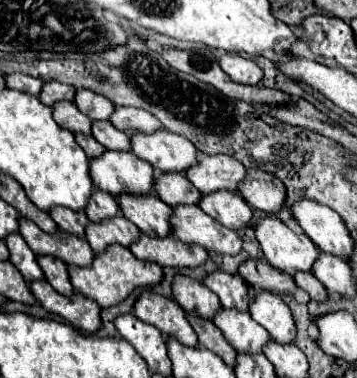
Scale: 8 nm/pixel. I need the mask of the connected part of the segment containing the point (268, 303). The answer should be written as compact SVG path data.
M258 291L252 305L250 315L258 321L276 343L294 343L296 339L296 325L292 319L290 309L278 295L270 295L268 291Z

